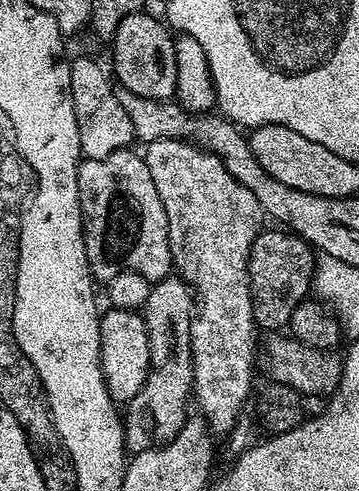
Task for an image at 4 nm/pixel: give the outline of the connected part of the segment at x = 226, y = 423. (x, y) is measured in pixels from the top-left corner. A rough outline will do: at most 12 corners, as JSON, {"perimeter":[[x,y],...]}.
{"perimeter":[[146,144],[193,292],[193,403],[226,436],[257,363],[265,216],[218,157]]}

